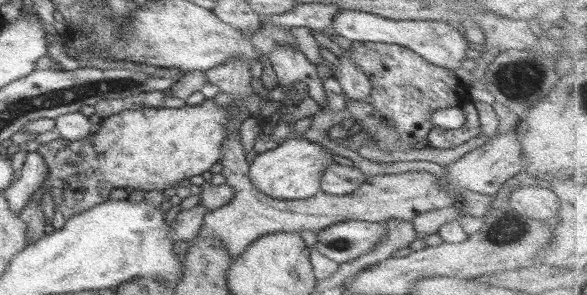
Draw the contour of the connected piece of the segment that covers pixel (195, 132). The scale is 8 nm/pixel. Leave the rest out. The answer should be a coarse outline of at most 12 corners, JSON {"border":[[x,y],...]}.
{"border":[[212,99],[129,109],[38,145],[51,227],[113,189],[208,171],[229,129]]}

